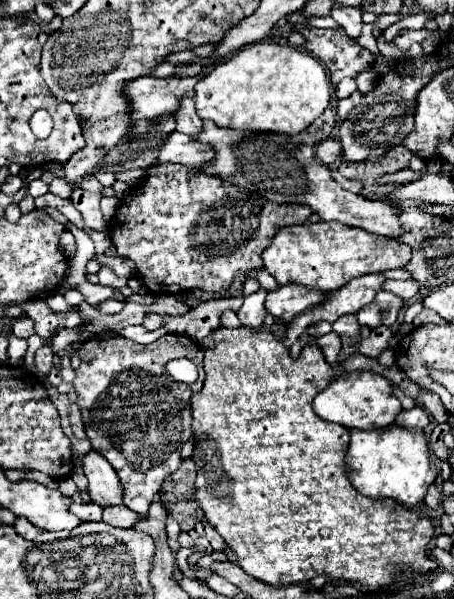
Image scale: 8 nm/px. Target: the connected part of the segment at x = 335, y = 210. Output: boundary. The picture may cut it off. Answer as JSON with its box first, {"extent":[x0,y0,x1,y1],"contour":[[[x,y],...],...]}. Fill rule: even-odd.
{"extent":[195,107,401,237],"contour":[[[327,107],[327,111],[323,111],[323,115],[317,117],[315,123],[299,135],[271,135],[253,131],[247,133],[215,127],[211,121],[203,121],[203,131],[195,135],[195,141],[209,143],[215,151],[215,159],[195,171],[221,177],[223,181],[229,181],[235,187],[247,189],[249,193],[257,193],[259,197],[275,201],[279,205],[307,205],[313,213],[321,217],[321,221],[341,221],[343,225],[361,227],[375,235],[397,237],[401,233],[401,223],[397,219],[395,207],[387,205],[385,201],[363,199],[363,195],[355,195],[351,191],[341,189],[341,185],[333,181],[329,167],[319,163],[319,159],[315,157],[315,145],[331,137],[335,125],[337,111],[333,107]]]}

